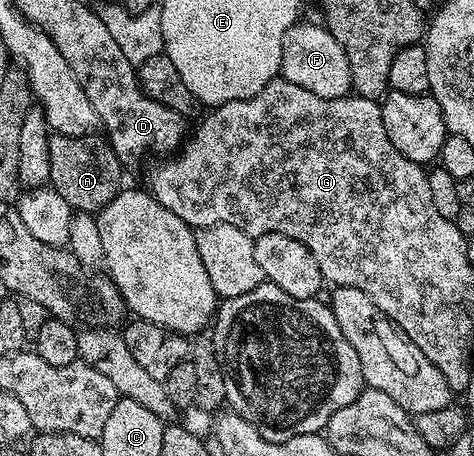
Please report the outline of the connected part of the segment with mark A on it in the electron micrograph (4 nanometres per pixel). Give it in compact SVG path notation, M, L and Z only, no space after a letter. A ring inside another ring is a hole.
M96 134L78 136L49 135L48 153L50 154L50 186L71 208L79 212L99 213L101 208L111 202L122 190L120 184L121 157L107 139Z

